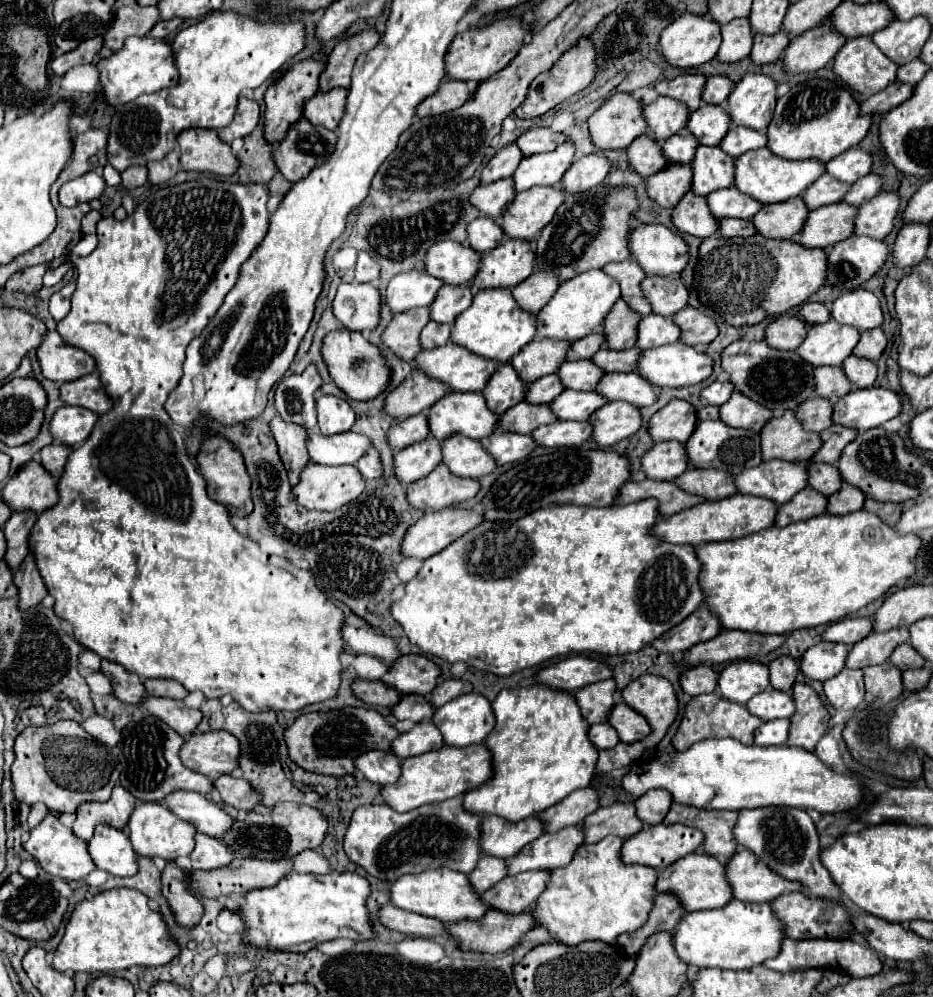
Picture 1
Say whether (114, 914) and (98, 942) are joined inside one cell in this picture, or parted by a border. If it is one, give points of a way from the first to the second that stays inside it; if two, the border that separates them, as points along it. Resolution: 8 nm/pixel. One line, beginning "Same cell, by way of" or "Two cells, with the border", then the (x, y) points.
Same cell, by way of (103, 925)

